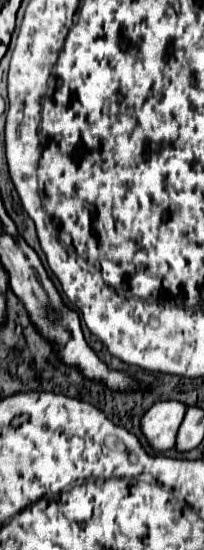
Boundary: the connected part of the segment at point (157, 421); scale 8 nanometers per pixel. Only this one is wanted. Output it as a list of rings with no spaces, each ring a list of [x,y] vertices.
[[[157,402],[141,416],[141,432],[155,452],[165,452],[175,446],[179,424],[185,416],[181,402]]]

